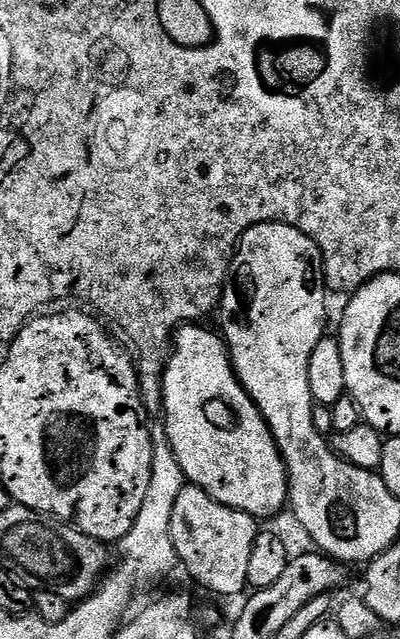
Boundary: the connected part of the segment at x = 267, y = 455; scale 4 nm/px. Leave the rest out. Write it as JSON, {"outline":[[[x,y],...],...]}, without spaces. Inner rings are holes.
{"outline":[[[201,323],[183,324],[177,329],[172,339],[172,351],[169,360],[166,363],[166,372],[163,375],[163,413],[168,442],[172,446],[172,454],[176,454],[176,462],[180,462],[180,470],[185,474],[187,481],[195,484],[198,488],[203,488],[216,502],[224,506],[232,506],[236,510],[248,513],[255,518],[262,516],[274,516],[281,508],[285,509],[288,504],[290,494],[290,484],[286,480],[286,463],[282,461],[280,450],[274,441],[272,430],[268,422],[260,414],[256,402],[252,402],[250,395],[244,390],[244,386],[238,381],[238,376],[234,373],[234,366],[230,363],[230,350],[226,346],[225,339],[217,331],[209,332],[208,329],[202,328]]]}

